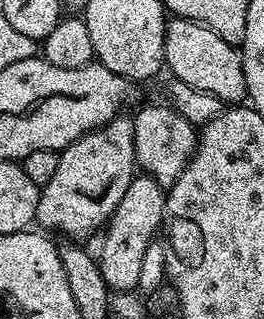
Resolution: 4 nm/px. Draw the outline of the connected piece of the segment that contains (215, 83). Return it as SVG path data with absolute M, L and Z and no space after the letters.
M173 17L165 25L164 64L175 81L190 84L190 88L198 88L202 92L210 92L210 96L218 96L218 100L225 104L240 104L248 97L239 49L226 44L222 36L197 22Z

